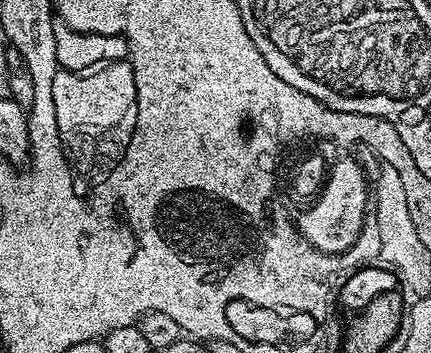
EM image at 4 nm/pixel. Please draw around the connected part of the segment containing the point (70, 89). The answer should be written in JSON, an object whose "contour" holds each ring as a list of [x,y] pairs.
{"contour":[[[53,60],[49,97],[64,168],[114,168],[112,156],[122,156],[122,142],[128,138],[138,108],[138,92],[129,72],[130,66],[120,64],[92,76],[88,68],[72,68]]]}

